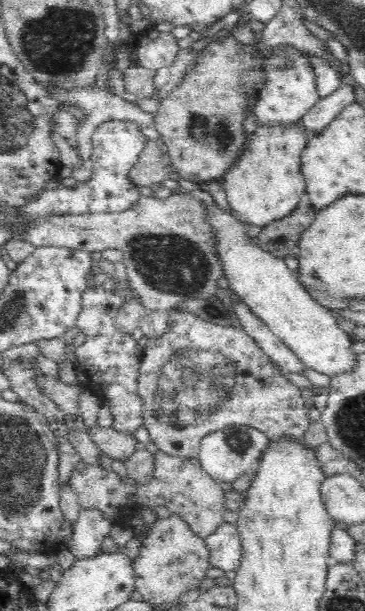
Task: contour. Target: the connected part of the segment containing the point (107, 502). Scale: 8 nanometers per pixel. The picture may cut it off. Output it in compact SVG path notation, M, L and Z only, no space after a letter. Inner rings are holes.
M159 449L154 454L153 473L141 485L128 475L117 474L112 466L107 469L99 461L83 460L73 467L68 481L77 507L81 511L97 512L111 527L133 525L141 519L141 509L153 509L157 520L167 519L171 513L182 513L190 525L191 534L202 540L227 521L226 492L221 484L221 480L215 480L206 473L198 458L177 456Z

